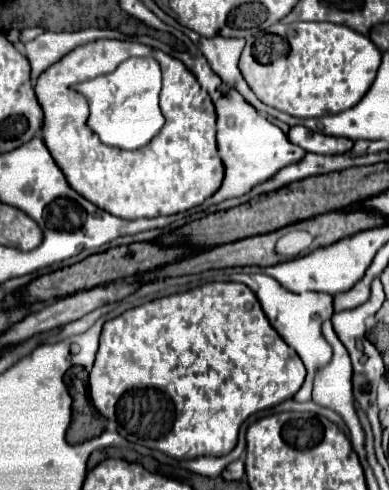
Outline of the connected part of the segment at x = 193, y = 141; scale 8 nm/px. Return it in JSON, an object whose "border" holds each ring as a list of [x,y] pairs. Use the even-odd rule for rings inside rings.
{"border":[[[95,40],[77,46],[37,78],[35,94],[45,114],[43,142],[65,174],[69,186],[113,216],[125,220],[171,216],[201,204],[221,186],[223,164],[215,142],[213,102],[185,64],[161,50],[129,40]],[[131,56],[153,56],[161,64],[165,80],[159,106],[165,116],[165,128],[161,128],[145,148],[119,150],[103,144],[87,126],[89,102],[85,96],[71,90],[71,86],[113,72]]]}

